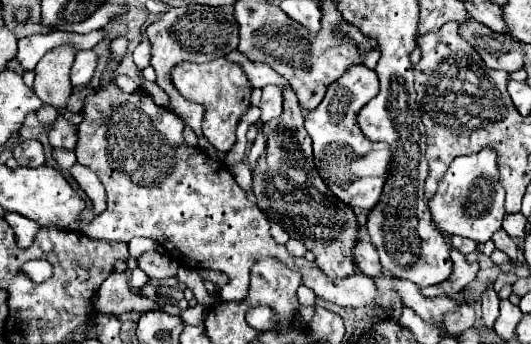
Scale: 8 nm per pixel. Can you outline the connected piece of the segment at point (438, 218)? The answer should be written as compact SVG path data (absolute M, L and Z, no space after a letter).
M482 150L472 156L458 156L438 182L436 194L428 200L432 224L444 236L466 236L476 242L486 242L502 228L504 188L498 178L498 156L494 150Z

